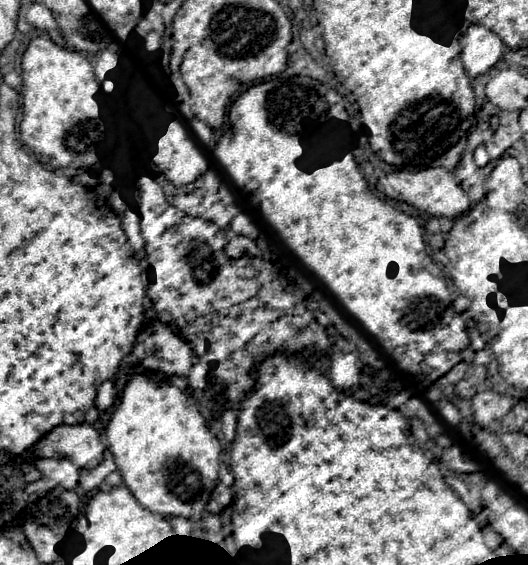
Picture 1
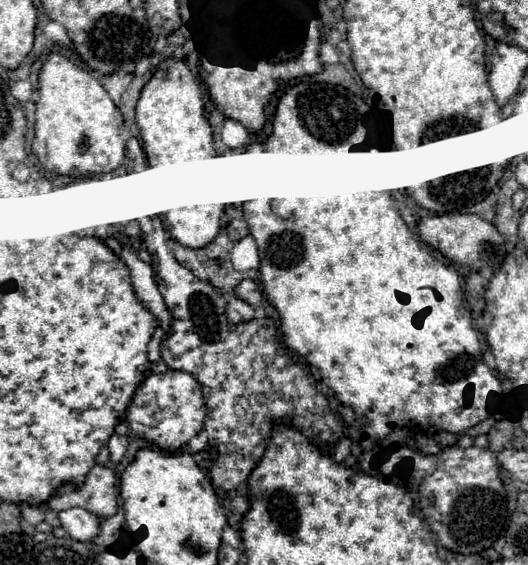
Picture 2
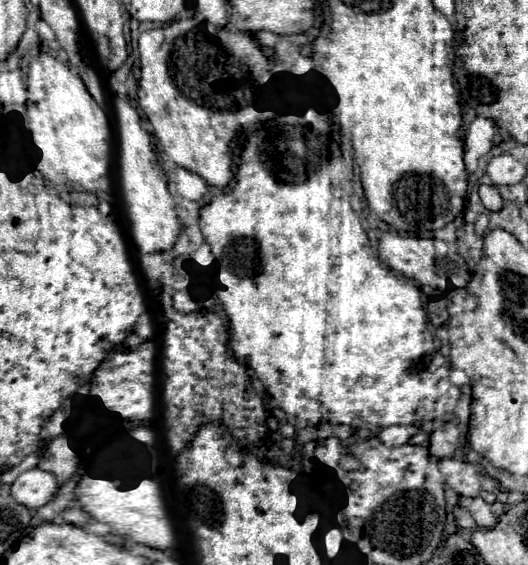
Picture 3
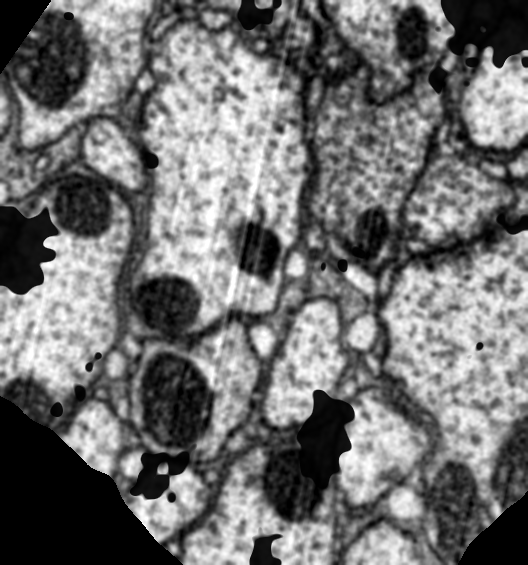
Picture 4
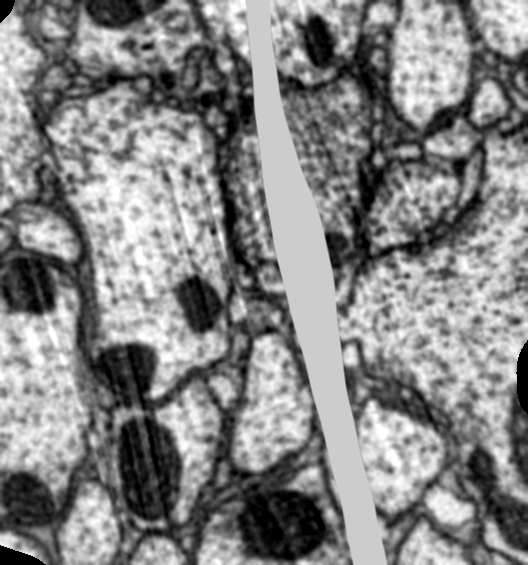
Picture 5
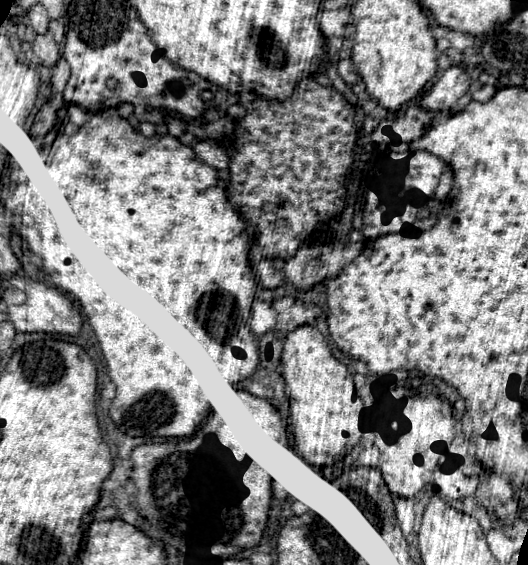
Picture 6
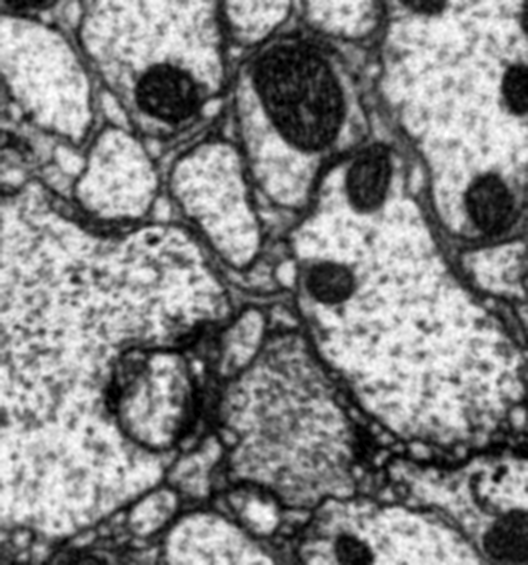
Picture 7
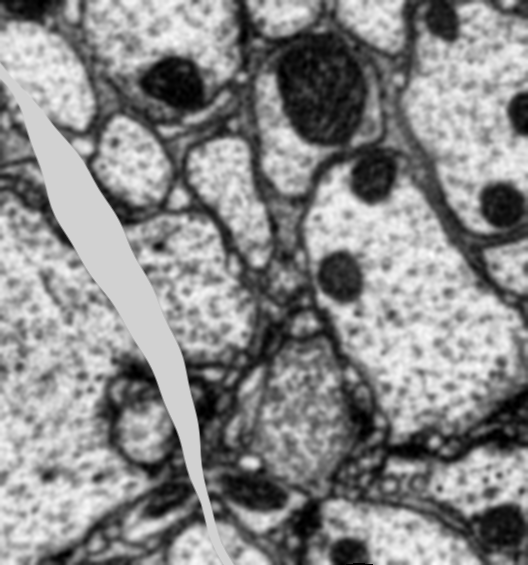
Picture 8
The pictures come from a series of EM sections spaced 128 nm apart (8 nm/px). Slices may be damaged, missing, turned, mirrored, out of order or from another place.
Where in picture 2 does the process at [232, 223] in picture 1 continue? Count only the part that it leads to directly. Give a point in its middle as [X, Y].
[247, 289]

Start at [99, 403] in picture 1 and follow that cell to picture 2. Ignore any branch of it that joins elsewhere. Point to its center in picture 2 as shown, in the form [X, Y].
[117, 445]

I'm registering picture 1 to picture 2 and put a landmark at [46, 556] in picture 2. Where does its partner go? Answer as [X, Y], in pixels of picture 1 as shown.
[45, 512]

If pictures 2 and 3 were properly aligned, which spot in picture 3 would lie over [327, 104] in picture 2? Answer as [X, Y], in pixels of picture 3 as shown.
[285, 138]

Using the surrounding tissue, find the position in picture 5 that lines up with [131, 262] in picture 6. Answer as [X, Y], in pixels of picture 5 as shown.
[128, 217]

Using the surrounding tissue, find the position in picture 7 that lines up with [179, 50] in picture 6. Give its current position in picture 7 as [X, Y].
[421, 520]

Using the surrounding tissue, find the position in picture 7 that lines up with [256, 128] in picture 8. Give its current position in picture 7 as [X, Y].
[248, 142]

